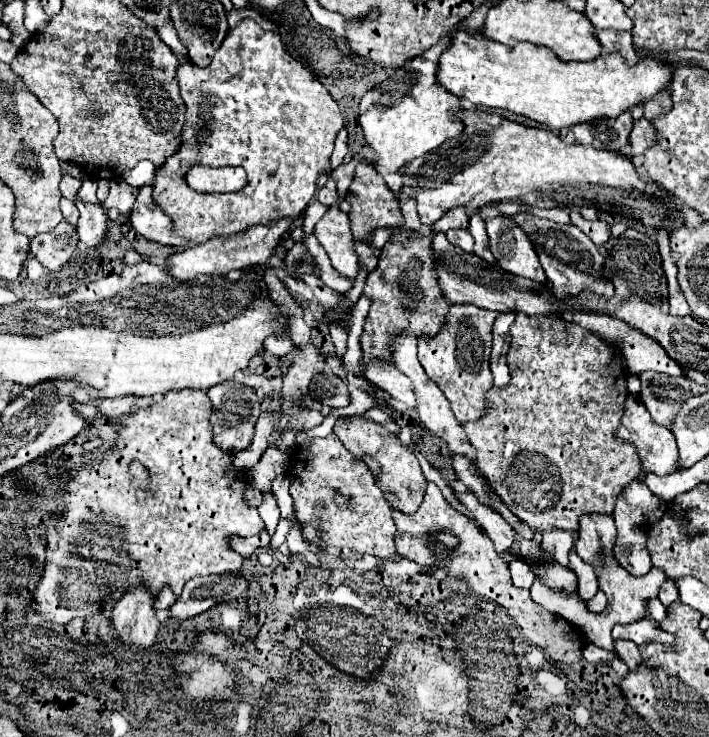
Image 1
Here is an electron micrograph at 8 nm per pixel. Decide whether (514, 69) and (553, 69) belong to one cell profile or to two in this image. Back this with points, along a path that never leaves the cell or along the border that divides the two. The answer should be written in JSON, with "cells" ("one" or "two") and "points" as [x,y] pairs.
{"cells":"one","points":[[534,70]]}

